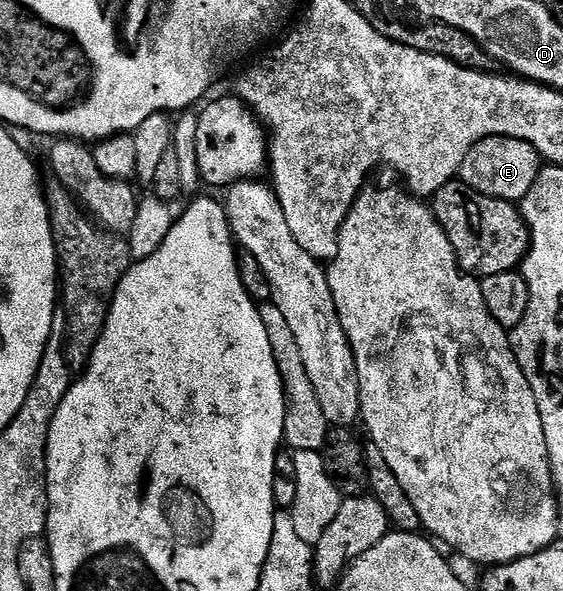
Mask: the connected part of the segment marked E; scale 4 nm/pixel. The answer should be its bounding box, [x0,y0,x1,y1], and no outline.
[459,135,543,203]

